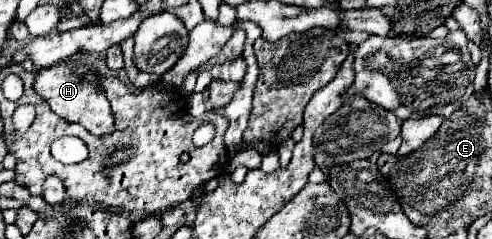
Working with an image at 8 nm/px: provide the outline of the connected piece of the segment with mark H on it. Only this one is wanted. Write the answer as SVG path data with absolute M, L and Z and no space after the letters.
M60 63L40 69L34 81L34 91L50 105L50 109L68 123L80 123L92 135L108 135L114 131L114 113L102 89L98 87L100 75L94 63Z

